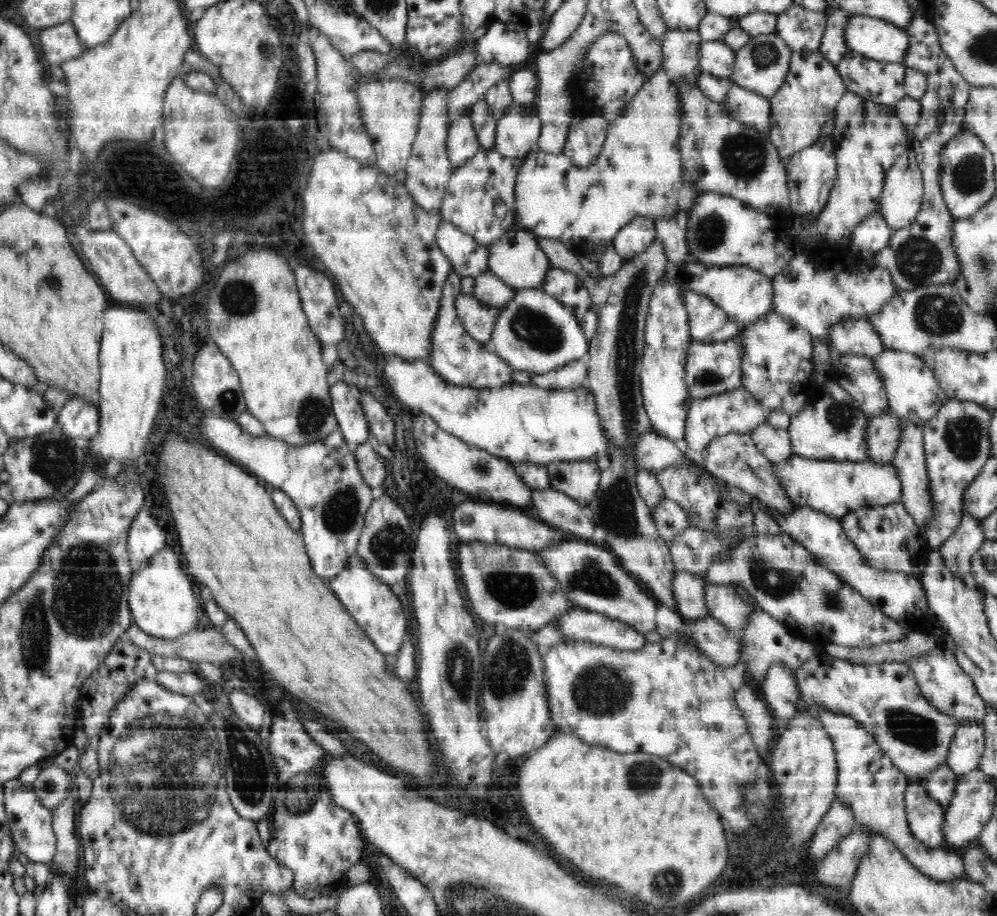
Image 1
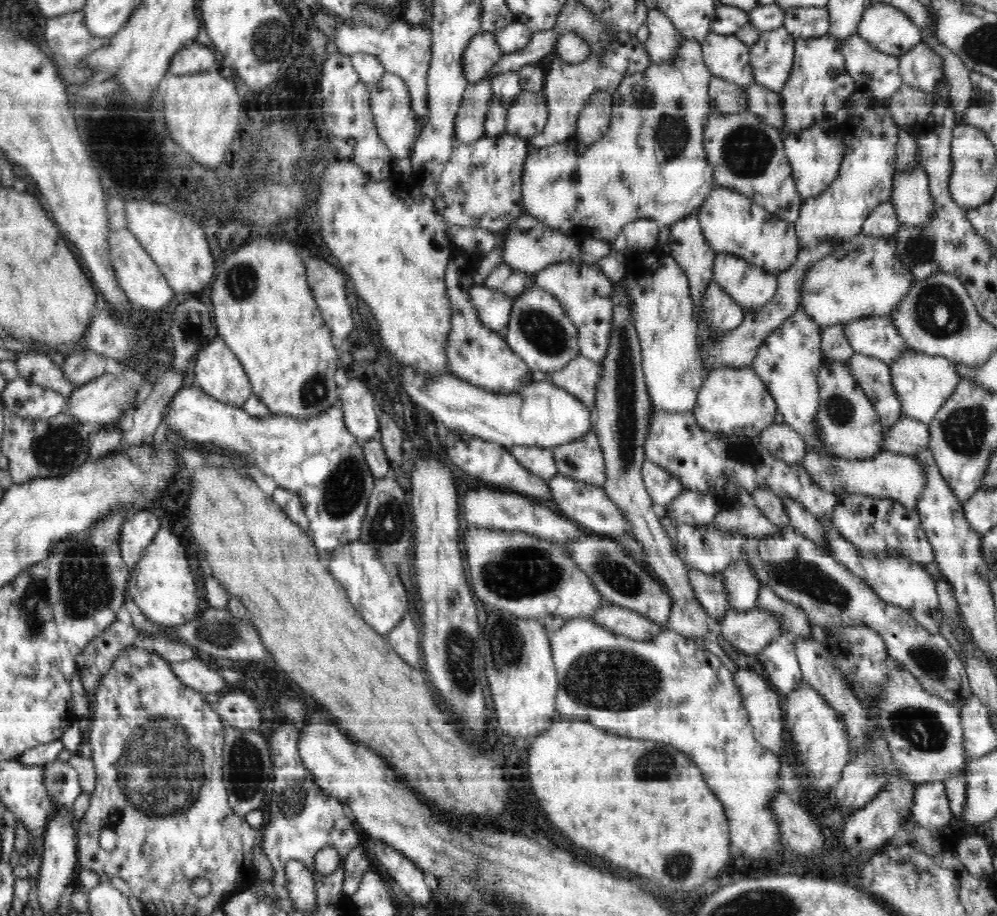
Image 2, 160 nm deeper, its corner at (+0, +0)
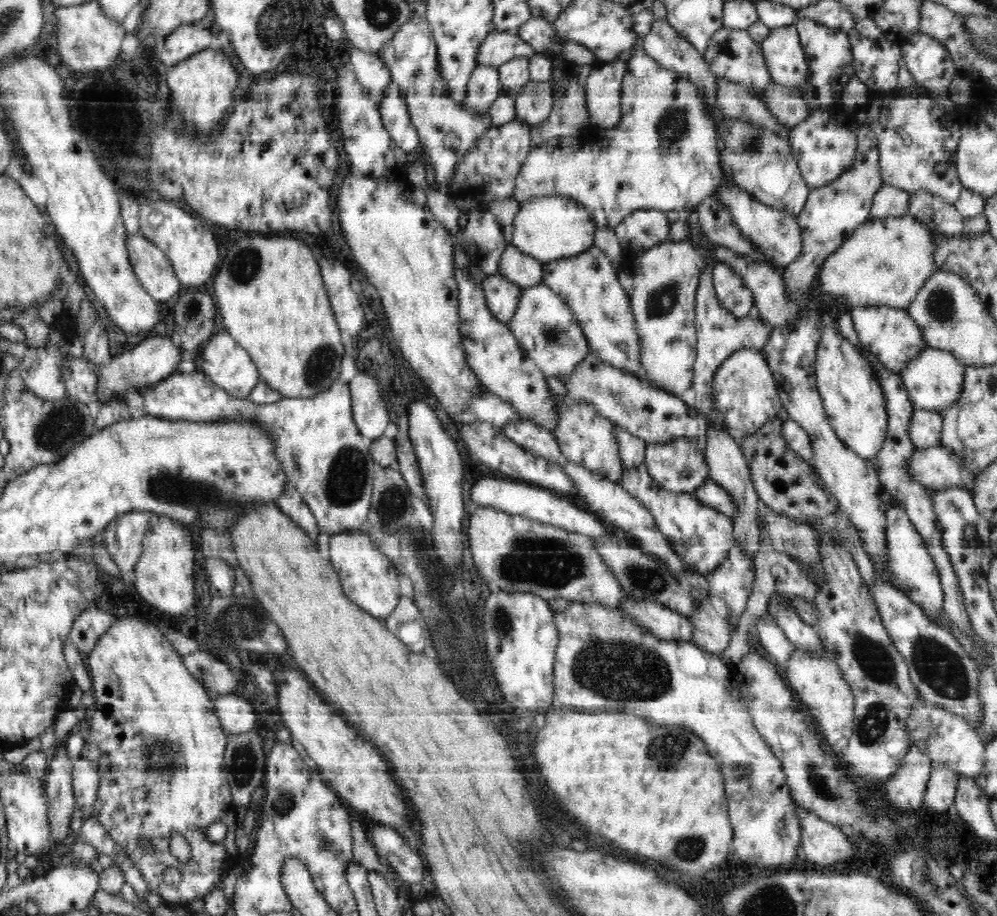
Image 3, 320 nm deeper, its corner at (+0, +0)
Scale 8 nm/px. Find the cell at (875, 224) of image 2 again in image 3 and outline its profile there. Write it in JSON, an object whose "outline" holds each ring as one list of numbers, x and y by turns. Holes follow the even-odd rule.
{"outline":[[884,183,876,191,870,217,881,219,908,215,909,192]]}

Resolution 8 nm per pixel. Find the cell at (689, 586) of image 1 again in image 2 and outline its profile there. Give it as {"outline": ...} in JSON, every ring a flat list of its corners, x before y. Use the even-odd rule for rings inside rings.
{"outline":[[689,568,688,580,696,591,696,601,700,601,706,615,713,619,722,619,730,612,730,601,726,597,726,587,722,581,722,573,705,574]]}

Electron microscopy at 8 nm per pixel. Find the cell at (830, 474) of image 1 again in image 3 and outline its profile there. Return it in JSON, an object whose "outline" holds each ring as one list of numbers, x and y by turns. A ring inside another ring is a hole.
{"outline":[[940,444,919,449,908,458,908,476,929,490,946,490,958,487,972,493,976,475,964,469,958,455]]}

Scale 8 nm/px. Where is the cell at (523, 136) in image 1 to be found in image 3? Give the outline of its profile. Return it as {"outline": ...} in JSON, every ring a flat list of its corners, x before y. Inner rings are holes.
{"outline":[[549,79,546,82,529,81,523,87,520,94,516,94,515,103,516,119,520,119,520,121,528,123,530,126,544,122,544,120,547,120,553,107,553,87,551,80]]}

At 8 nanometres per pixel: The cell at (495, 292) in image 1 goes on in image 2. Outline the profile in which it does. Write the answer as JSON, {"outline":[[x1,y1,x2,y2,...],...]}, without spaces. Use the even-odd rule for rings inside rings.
{"outline":[[498,263,483,283,488,287,506,293,509,297,516,298,534,284,534,278,528,277,526,273,513,272,504,264]]}

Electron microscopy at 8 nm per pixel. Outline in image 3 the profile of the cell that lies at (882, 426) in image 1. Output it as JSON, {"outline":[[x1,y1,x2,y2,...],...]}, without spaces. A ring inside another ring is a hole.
{"outline":[[915,409,909,422,908,440,917,450,940,445,943,422,941,413]]}

